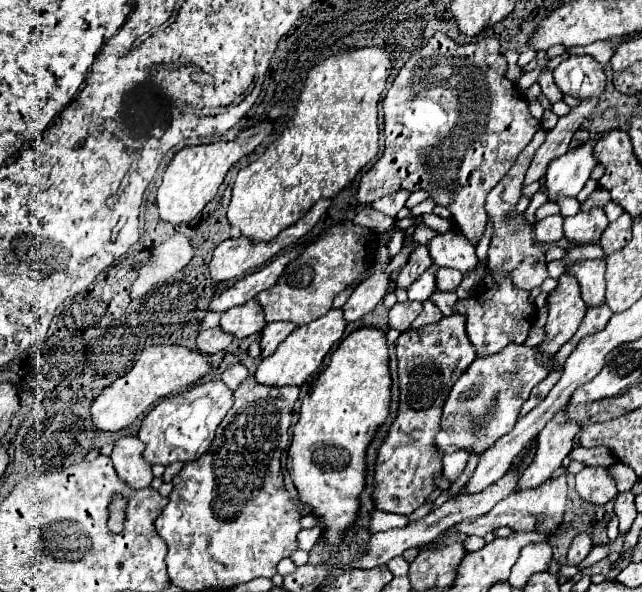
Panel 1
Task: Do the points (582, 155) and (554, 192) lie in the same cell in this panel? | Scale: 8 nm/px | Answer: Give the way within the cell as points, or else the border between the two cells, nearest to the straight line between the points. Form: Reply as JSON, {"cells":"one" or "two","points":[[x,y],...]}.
{"cells":"one","points":[[564,175]]}

